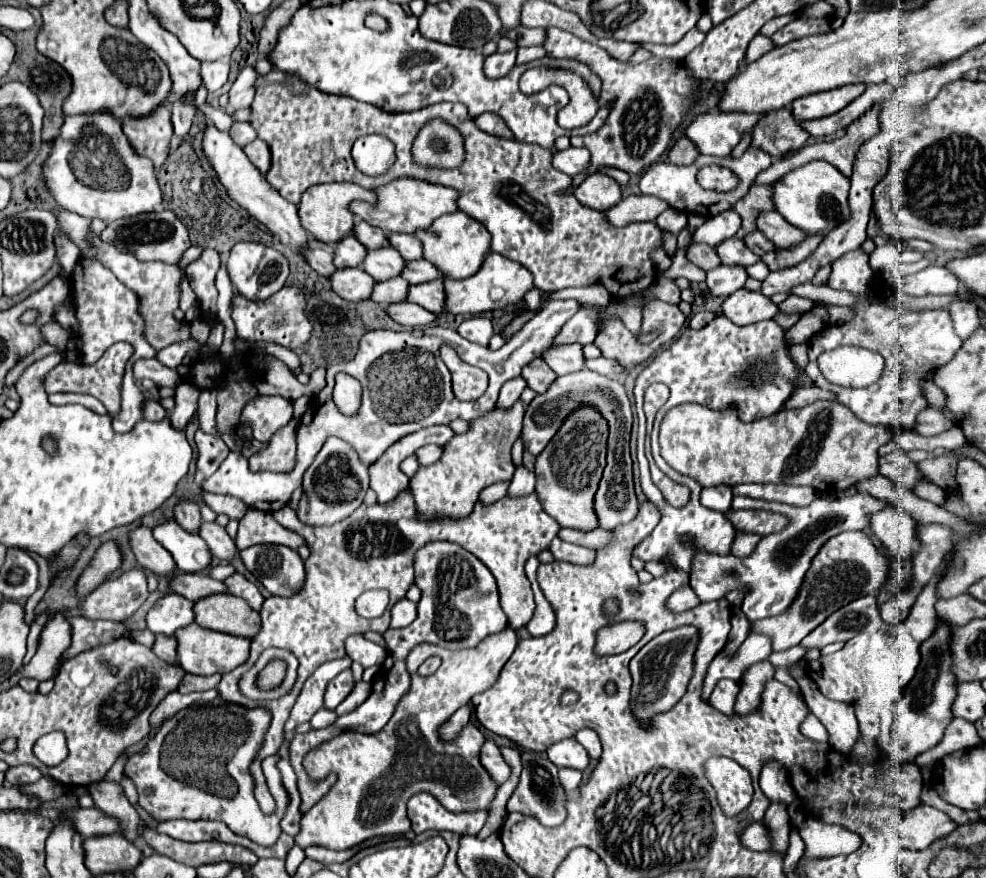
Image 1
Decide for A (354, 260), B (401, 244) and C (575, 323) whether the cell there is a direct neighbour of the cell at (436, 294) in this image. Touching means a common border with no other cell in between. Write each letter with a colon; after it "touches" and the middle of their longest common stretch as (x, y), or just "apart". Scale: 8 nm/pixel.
A: apart
B: apart
C: apart

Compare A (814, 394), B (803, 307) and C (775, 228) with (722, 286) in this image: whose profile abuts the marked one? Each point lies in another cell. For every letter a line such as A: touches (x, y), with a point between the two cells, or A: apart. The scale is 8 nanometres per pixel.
A: apart
B: apart
C: apart

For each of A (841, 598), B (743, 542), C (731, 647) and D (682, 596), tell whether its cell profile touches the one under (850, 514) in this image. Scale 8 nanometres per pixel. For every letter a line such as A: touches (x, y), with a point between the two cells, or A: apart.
A: touches (807, 571)
B: touches (750, 554)
C: touches (745, 615)
D: touches (694, 591)

